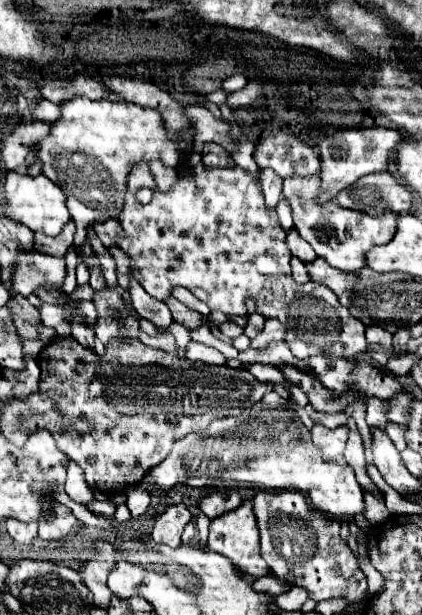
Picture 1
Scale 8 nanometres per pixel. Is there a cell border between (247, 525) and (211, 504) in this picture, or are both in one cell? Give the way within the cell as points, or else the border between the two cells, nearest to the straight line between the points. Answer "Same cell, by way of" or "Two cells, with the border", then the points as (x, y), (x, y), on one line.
Two cells, with the border (210, 521), (220, 518), (221, 515), (229, 514), (229, 511), (234, 511), (237, 507), (241, 506), (245, 498)

